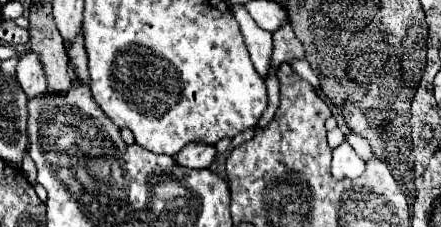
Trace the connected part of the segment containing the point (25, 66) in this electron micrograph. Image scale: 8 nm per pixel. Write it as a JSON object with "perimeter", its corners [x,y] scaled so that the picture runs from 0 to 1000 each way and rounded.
{"perimeter":[[[57,229],[43,247],[39,352],[66,432],[107,405],[107,344],[102,344],[102,308],[88,238]]]}

